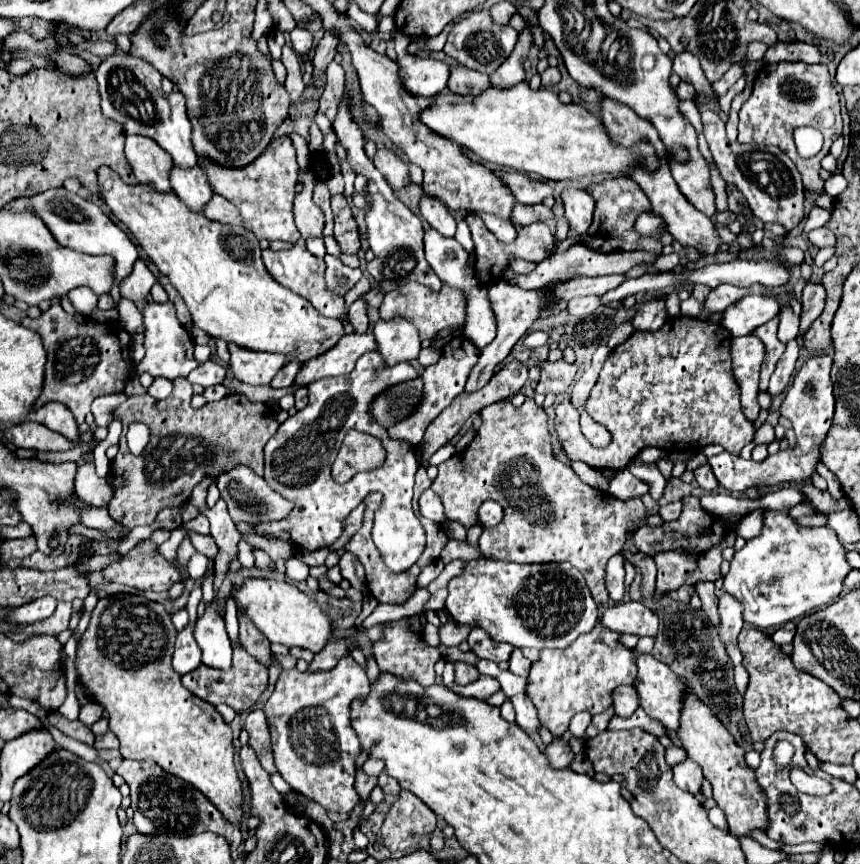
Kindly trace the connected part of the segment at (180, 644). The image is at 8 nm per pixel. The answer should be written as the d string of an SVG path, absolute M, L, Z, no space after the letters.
M188 606L188 612L190 612L190 622L176 638L176 650L174 650L174 660L172 660L172 666L178 674L188 674L202 664L200 648L196 646L196 638L192 638L192 626L196 626L196 618L198 618L196 606L192 608Z

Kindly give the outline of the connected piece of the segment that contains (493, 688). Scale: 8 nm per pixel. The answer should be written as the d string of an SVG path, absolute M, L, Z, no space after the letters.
M480 676L476 682L470 682L466 686L450 684L450 690L454 690L456 694L462 694L462 696L474 696L474 698L480 698L480 700L488 700L490 696L500 692L500 684L498 684L496 678Z

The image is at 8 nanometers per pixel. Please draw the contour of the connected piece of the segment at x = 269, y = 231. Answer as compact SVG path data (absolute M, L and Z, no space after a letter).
M280 136L272 140L266 146L264 154L256 158L256 162L250 162L240 170L230 170L228 166L212 166L212 162L200 160L198 166L206 172L212 190L228 198L240 210L240 220L244 228L254 232L258 240L268 238L268 240L286 240L294 244L300 238L292 218L292 200L296 196L294 186L298 180L300 166L296 162L296 150L292 146L290 136Z

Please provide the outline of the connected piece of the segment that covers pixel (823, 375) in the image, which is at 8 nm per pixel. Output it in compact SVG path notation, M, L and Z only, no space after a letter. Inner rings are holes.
M830 354L808 358L786 390L784 402L780 406L780 414L792 422L792 428L796 432L796 446L780 450L778 454L770 454L762 462L744 460L740 456L732 456L728 452L708 458L708 464L712 466L712 472L718 478L720 486L724 486L730 492L744 492L752 486L762 488L762 486L778 486L784 482L802 482L802 484L810 482L810 478L816 474L816 466L822 462L820 446L824 444L824 438L832 426L832 416L834 416L834 394L832 394L832 382L830 382L830 366L832 366ZM808 384L814 384L816 394L802 392Z

